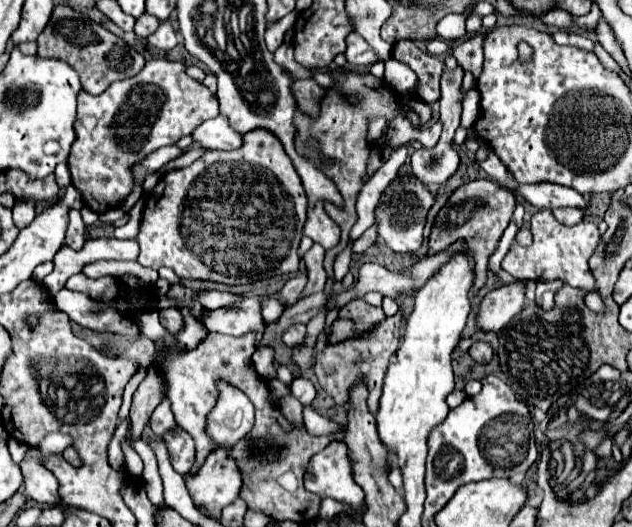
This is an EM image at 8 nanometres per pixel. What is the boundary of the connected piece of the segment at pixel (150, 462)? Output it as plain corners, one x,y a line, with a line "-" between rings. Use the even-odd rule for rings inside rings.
130,424
126,433
126,439
131,442
133,450
141,457
144,465
142,480
144,482
144,487
147,491
147,496
154,506
159,506
163,503
163,484
162,479
159,475
158,464
156,456
143,442
141,438
132,440
130,436

